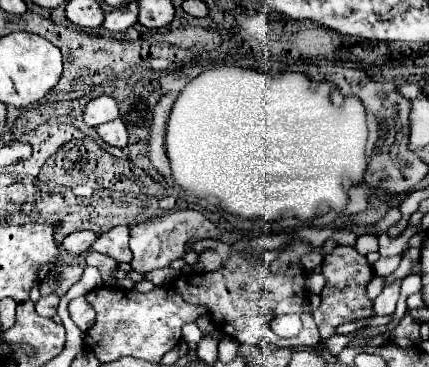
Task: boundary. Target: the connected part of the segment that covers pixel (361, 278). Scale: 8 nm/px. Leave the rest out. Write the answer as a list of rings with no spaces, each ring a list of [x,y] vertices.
[[[337,246],[331,254],[327,254],[323,258],[321,272],[327,276],[327,284],[321,292],[323,302],[321,302],[319,310],[313,314],[321,339],[333,336],[335,326],[339,326],[339,324],[373,316],[373,310],[371,310],[373,302],[365,294],[365,288],[367,288],[369,280],[373,278],[373,270],[371,270],[371,264],[367,262],[365,256],[361,256],[351,246]]]

